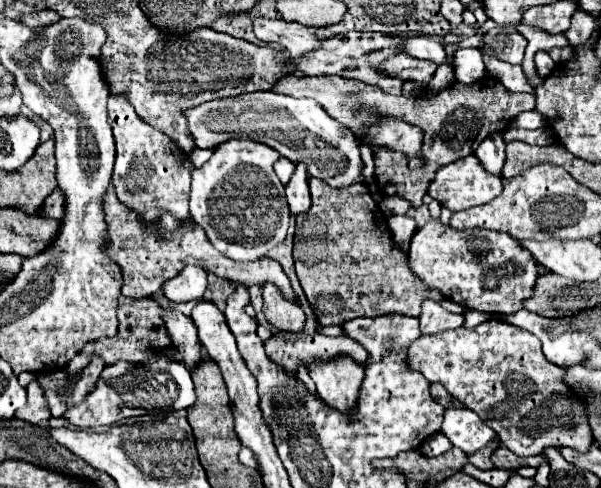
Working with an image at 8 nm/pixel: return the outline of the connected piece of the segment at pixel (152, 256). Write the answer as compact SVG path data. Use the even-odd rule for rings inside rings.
M110 184L110 190L106 190L106 198L104 198L102 206L104 206L104 222L108 228L104 250L106 250L106 256L110 256L112 262L120 266L122 278L124 278L122 294L128 298L146 298L146 296L162 290L166 280L174 278L180 270L194 264L194 266L204 268L210 274L234 280L244 286L252 286L252 284L262 286L264 282L272 282L282 290L282 294L286 298L296 302L296 296L290 288L290 280L282 272L282 268L276 260L262 258L262 260L254 260L254 262L234 262L234 260L226 258L224 254L218 254L218 250L214 250L214 246L210 246L210 240L206 238L204 230L198 224L182 226L182 230L174 230L174 234L166 234L166 230L162 230L162 228L154 230L152 226L146 226L146 222L138 222L138 214L134 214L134 210L126 210L126 206L114 194L112 184Z

